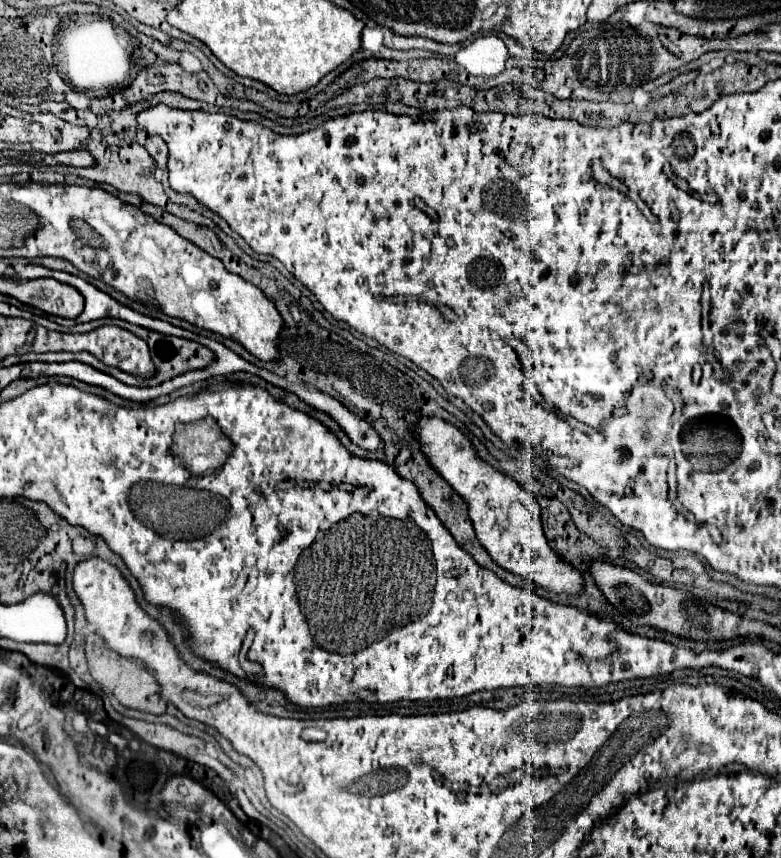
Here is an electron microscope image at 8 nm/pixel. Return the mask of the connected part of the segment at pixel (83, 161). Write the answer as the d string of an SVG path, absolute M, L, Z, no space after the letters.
M75 150L75 152L61 152L61 154L51 154L49 156L49 166L55 164L65 164L65 166L89 166L95 164L91 154L87 150Z

